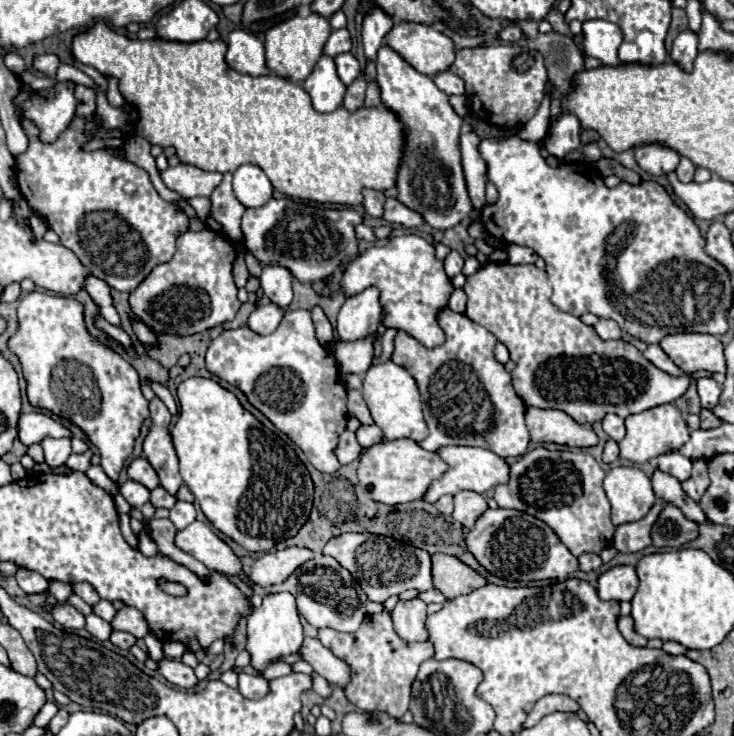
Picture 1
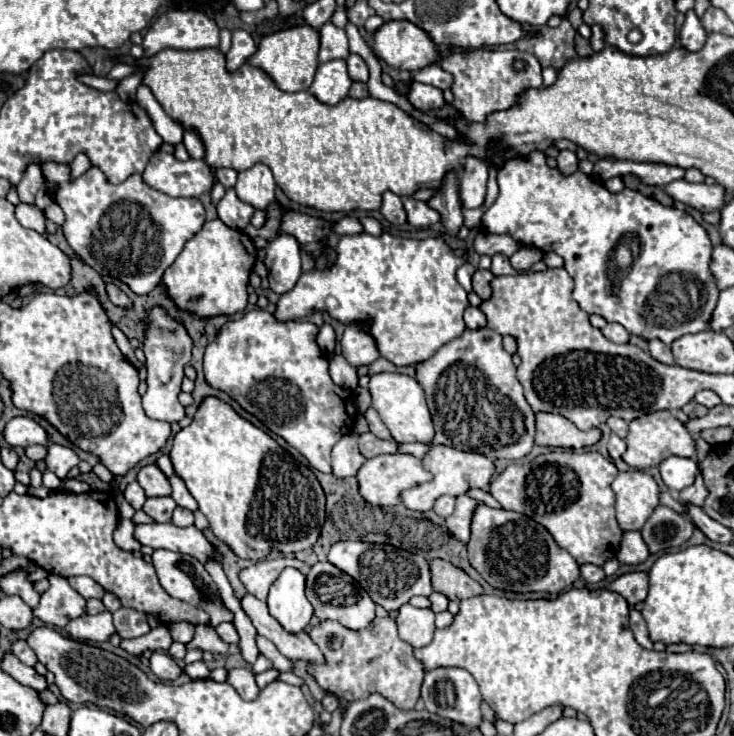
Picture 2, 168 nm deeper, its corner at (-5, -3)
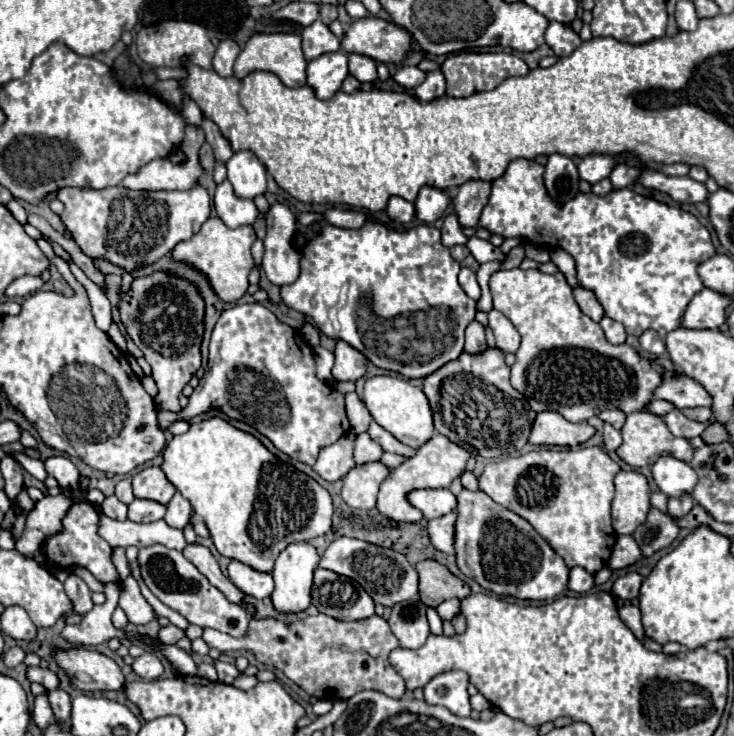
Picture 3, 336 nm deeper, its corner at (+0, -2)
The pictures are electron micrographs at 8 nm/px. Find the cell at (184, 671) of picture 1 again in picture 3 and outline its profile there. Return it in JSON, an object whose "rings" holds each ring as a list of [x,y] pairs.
{"rings":[[[146,652],[140,658],[136,658],[132,662],[132,668],[140,678],[146,678],[146,680],[156,680],[164,672],[164,664],[162,664],[160,656],[156,656],[154,652]]]}

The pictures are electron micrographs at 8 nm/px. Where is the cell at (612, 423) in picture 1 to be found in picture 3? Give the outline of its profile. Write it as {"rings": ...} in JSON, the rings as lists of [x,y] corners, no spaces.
{"rings":[[[614,408],[614,410],[604,410],[604,412],[600,412],[598,418],[604,420],[604,422],[608,422],[608,424],[612,424],[616,430],[620,430],[620,428],[624,426],[624,418],[626,418],[626,414]]]}

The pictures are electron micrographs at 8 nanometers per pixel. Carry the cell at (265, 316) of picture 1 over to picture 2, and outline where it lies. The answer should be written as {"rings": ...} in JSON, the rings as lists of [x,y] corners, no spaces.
{"rings":[[[383,231],[381,235],[369,235],[369,233],[359,233],[359,235],[343,235],[337,243],[337,261],[333,263],[333,267],[327,267],[323,271],[305,271],[297,285],[289,291],[289,293],[283,293],[279,303],[277,303],[277,311],[275,311],[275,317],[279,321],[289,321],[289,319],[303,319],[303,317],[309,317],[317,311],[323,311],[323,313],[329,313],[333,319],[341,321],[343,325],[351,325],[351,323],[363,323],[369,331],[369,335],[375,339],[375,345],[377,345],[377,351],[383,359],[391,361],[395,367],[413,367],[413,365],[419,365],[427,359],[431,359],[439,347],[443,347],[445,343],[449,343],[451,339],[459,337],[463,331],[465,331],[465,321],[463,321],[463,311],[469,307],[469,299],[467,299],[467,293],[465,289],[461,289],[461,285],[457,283],[455,279],[455,271],[466,262],[468,258],[468,251],[465,251],[464,254],[459,258],[455,257],[453,249],[445,243],[443,237],[427,237],[427,239],[405,239],[405,237],[397,237],[397,235],[391,235],[387,231]]]}

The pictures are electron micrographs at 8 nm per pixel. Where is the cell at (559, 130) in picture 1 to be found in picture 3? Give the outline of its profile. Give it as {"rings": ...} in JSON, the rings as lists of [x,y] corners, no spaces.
{"rings":[[[564,154],[548,156],[544,184],[546,184],[548,194],[558,204],[564,204],[578,194],[578,182],[580,182],[580,176],[578,176],[578,168],[572,162],[572,158]]]}

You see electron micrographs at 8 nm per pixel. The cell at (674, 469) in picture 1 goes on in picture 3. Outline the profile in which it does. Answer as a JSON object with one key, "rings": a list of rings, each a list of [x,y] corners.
{"rings":[[[660,456],[652,466],[652,476],[666,496],[682,496],[684,492],[692,492],[698,482],[692,466],[676,460],[674,456]]]}

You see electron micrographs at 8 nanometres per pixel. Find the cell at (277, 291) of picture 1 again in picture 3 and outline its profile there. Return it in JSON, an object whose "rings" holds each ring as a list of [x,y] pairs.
{"rings":[[[270,206],[266,216],[266,238],[264,238],[264,260],[262,268],[268,280],[276,286],[296,282],[300,276],[300,250],[294,246],[296,218],[282,206]]]}

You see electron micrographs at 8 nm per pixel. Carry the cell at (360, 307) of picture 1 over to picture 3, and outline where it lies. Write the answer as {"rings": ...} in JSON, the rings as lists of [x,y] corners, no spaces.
{"rings":[[[338,340],[334,356],[336,356],[336,362],[334,362],[334,368],[332,368],[332,376],[336,380],[356,382],[358,378],[364,376],[368,360],[366,360],[366,356],[362,352],[352,348],[348,342]]]}

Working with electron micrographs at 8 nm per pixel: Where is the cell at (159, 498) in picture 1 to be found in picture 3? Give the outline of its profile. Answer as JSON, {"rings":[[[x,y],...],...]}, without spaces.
{"rings":[[[136,498],[128,506],[128,518],[134,520],[134,522],[154,522],[154,520],[162,520],[164,514],[166,514],[166,506],[164,504],[156,504],[154,500]]]}

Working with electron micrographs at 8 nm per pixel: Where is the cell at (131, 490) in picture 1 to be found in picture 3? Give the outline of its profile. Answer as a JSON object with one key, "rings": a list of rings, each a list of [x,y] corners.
{"rings":[[[122,478],[118,484],[116,484],[116,496],[120,502],[124,504],[130,504],[134,500],[134,494],[132,494],[132,484],[128,478]]]}

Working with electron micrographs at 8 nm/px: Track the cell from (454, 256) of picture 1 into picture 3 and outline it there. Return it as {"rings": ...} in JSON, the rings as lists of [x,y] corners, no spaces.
{"rings":[[[462,268],[460,274],[458,274],[458,280],[460,280],[462,290],[464,290],[470,298],[480,298],[480,286],[478,286],[478,282],[476,282],[476,274],[474,274],[470,268]]]}

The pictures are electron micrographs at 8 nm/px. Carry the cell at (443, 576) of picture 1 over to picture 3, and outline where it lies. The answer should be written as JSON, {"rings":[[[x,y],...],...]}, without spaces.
{"rings":[[[424,560],[416,564],[420,574],[420,602],[436,606],[448,598],[466,598],[470,594],[468,584],[456,578],[446,566],[436,560]]]}

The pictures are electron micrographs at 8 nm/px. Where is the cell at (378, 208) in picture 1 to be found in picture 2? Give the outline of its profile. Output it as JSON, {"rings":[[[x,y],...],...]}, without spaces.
{"rings":[[[387,191],[387,193],[383,195],[381,215],[383,215],[389,223],[403,225],[403,223],[407,221],[407,213],[405,213],[405,207],[403,207],[403,203],[401,203],[401,197],[397,197],[395,193]]]}

